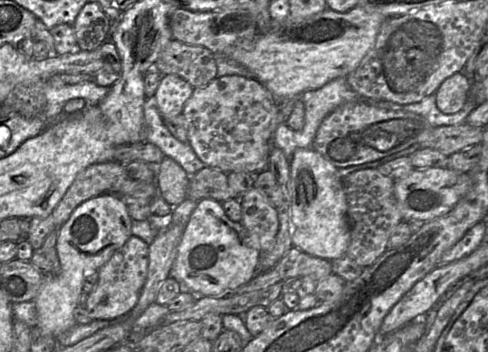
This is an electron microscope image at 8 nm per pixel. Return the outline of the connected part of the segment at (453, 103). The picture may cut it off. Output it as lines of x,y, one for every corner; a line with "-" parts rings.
461,71
442,82
436,90
436,105
444,114
455,114
463,109
472,81

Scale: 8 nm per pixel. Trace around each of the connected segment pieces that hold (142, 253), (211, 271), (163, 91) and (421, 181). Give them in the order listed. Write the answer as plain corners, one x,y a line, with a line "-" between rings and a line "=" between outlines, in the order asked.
131,235
98,270
98,282
88,294
85,309
92,320
113,320
127,314
137,303
144,286
149,265
149,245
=
203,199
182,233
170,277
192,293
216,296
251,281
258,273
259,258
260,252
247,244
244,226
232,221
219,201
=
175,74
163,75
154,95
161,116
166,118
182,114
193,90
194,87
182,77
=
446,167
415,168
406,177
394,181
394,193
403,221
421,220
426,222
443,216
458,203
471,187
469,173

